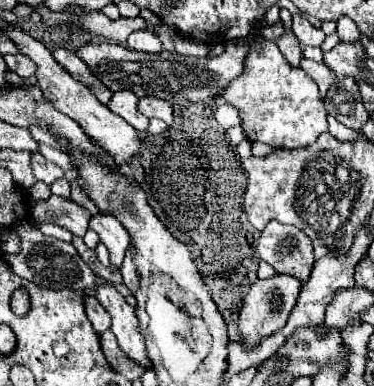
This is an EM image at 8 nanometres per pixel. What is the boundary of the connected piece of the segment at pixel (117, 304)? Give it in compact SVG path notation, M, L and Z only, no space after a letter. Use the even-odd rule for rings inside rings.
M99 286L97 300L113 318L111 332L115 334L123 354L149 370L151 362L143 356L143 336L139 336L139 322L135 320L135 308L129 306L125 298L111 286Z

